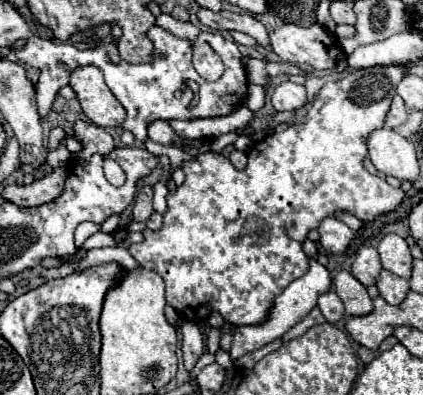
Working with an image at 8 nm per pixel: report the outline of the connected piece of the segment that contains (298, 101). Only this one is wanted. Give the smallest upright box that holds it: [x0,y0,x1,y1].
[272,81,306,111]

